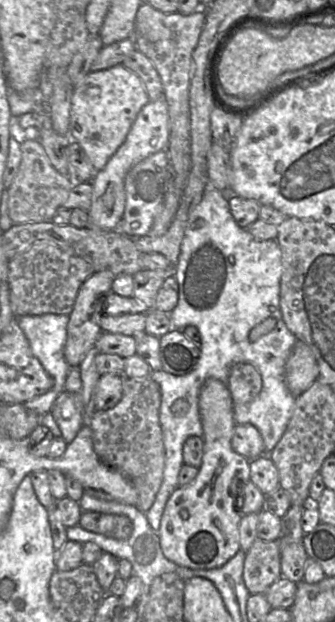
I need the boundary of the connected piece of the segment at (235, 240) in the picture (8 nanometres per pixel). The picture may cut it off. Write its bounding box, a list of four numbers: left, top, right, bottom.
[145,183,297,533]

